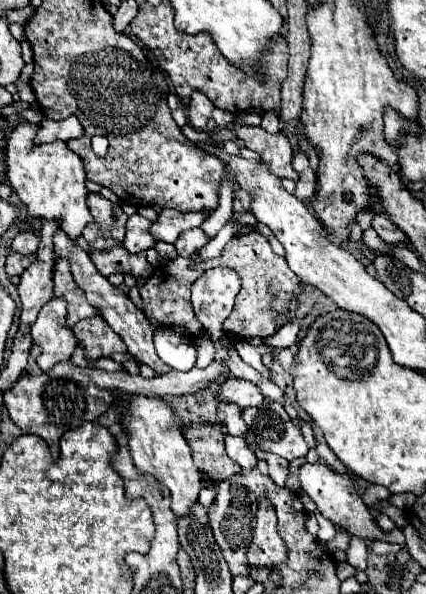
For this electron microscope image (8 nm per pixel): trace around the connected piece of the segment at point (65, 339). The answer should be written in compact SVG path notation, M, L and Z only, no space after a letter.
M52 298L38 314L36 322L30 326L32 342L42 348L38 356L38 366L42 372L50 372L58 362L70 360L76 344L74 334L66 328L66 300Z

